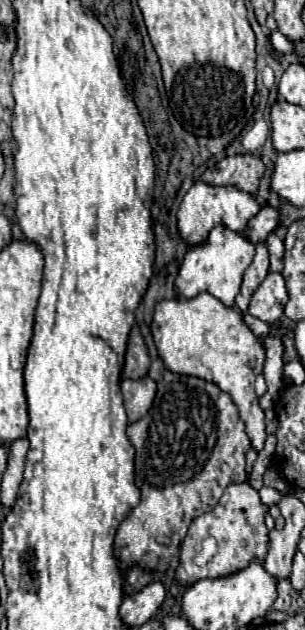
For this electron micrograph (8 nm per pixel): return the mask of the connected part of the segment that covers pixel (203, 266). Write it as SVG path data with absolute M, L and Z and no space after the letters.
M215 225L207 241L203 241L201 245L191 245L187 249L185 259L179 267L179 275L175 279L175 289L179 291L179 295L185 295L187 299L207 291L213 297L217 297L221 303L231 307L235 301L235 295L239 293L241 277L245 269L251 265L253 257L255 257L255 245L247 241L247 237L227 229L225 225Z

